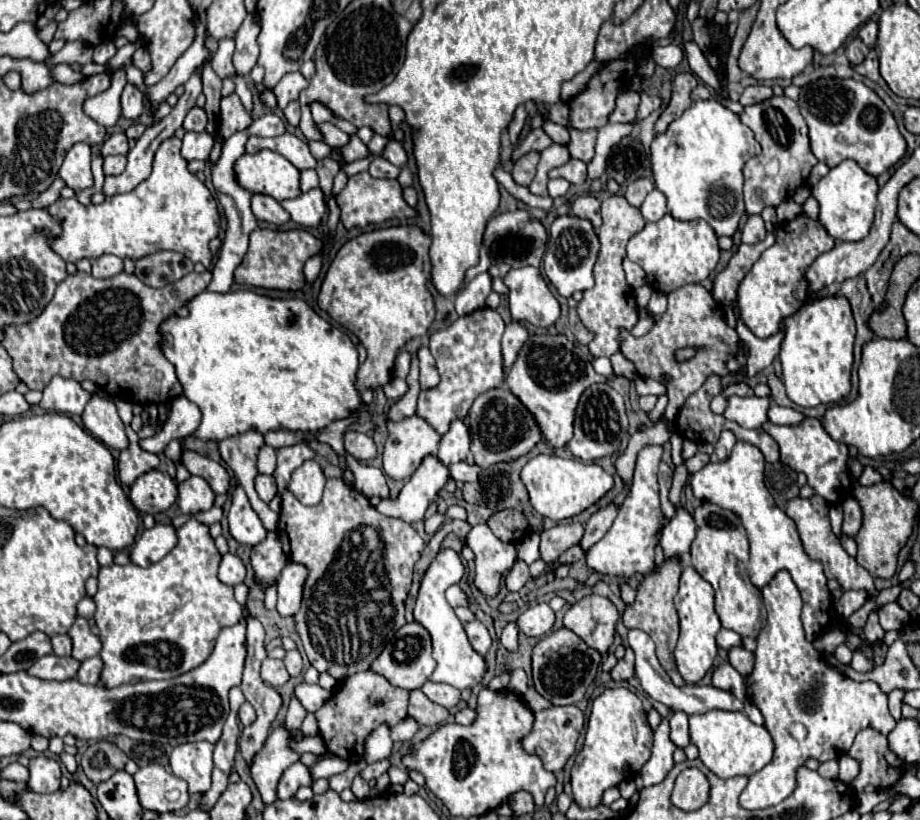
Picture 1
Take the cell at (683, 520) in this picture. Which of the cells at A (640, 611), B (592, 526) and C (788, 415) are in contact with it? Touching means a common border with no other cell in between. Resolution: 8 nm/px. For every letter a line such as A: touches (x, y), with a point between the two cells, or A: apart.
A: touches (673, 558)
B: apart
C: apart

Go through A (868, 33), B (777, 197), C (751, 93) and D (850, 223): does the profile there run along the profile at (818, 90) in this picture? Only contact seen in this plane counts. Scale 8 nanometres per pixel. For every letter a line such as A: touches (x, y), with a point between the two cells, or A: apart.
A: apart
B: touches (807, 132)
C: apart
D: touches (856, 164)

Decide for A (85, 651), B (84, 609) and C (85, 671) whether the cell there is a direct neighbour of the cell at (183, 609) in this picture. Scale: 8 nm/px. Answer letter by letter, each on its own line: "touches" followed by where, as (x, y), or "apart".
A: touches (101, 644)
B: touches (95, 606)
C: touches (102, 668)

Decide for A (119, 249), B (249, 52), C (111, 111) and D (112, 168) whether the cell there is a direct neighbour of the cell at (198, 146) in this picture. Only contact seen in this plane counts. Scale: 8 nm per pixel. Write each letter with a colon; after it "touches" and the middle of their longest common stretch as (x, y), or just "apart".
A: touches (180, 152)
B: apart
C: apart
D: apart

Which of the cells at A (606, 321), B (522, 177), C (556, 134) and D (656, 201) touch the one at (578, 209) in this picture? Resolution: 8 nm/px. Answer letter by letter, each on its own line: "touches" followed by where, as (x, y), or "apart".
A: touches (600, 215)
B: apart
C: apart
D: apart

